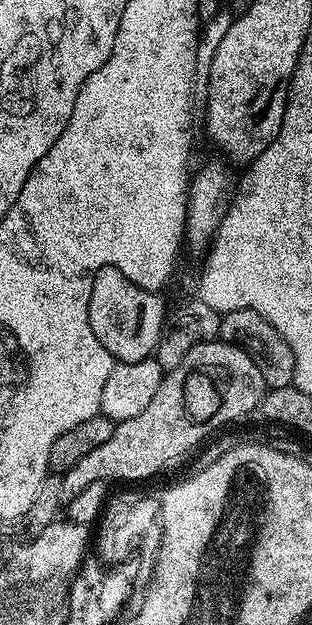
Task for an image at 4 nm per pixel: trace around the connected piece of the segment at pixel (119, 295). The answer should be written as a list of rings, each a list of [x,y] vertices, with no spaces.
[[[102,267],[95,272],[95,280],[91,286],[89,297],[88,319],[93,325],[93,333],[97,333],[97,341],[109,349],[109,353],[120,363],[132,363],[152,358],[155,347],[163,332],[164,319],[139,319],[139,295],[149,294],[149,289],[141,289],[121,269]]]

